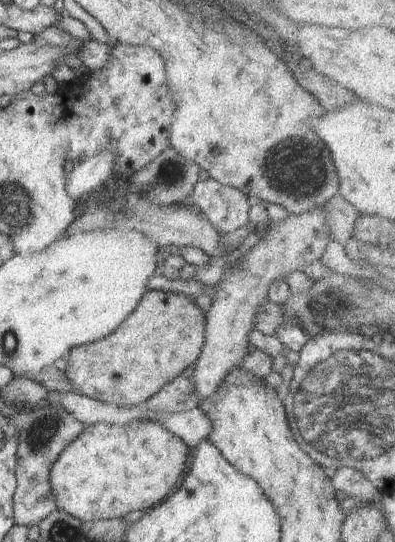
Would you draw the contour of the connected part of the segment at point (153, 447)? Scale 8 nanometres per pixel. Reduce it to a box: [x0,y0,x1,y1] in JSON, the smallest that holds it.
[49,420,192,522]

